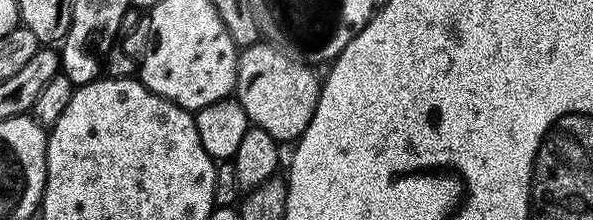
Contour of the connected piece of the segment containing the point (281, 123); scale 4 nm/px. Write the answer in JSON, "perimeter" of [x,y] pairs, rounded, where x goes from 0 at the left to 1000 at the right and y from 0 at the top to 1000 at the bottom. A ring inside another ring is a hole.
{"perimeter":[[[445,205],[422,209],[403,241],[398,286],[398,455],[430,577],[455,605],[470,650],[497,641],[509,623],[533,509],[543,373],[538,341],[536,355],[530,341],[528,295],[501,259],[487,264],[474,245],[467,205]]]}

